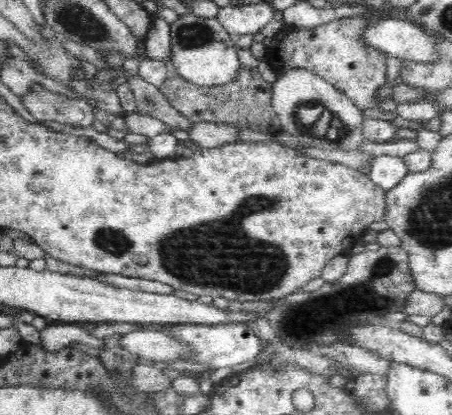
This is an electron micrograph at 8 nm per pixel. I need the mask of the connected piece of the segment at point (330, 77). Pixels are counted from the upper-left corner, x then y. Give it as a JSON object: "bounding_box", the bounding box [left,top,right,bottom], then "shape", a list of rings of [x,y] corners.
{"bounding_box":[266,18,387,108],"shape":[[[340,18],[315,26],[302,28],[284,24],[270,39],[266,62],[280,76],[290,69],[304,69],[327,80],[343,92],[357,108],[378,108],[383,100],[376,98],[380,86],[386,84],[387,53],[370,46],[364,39],[365,30],[375,24],[376,18]]]}

